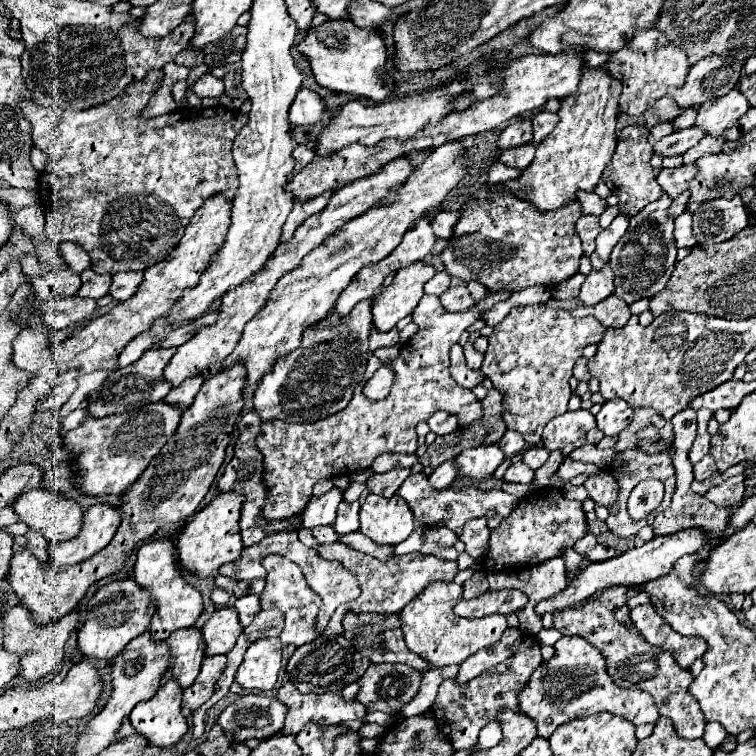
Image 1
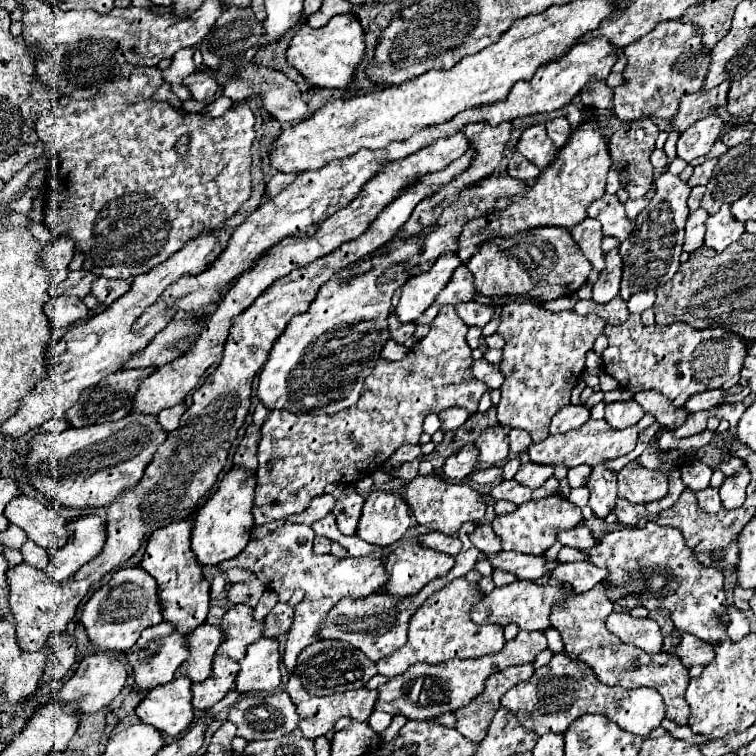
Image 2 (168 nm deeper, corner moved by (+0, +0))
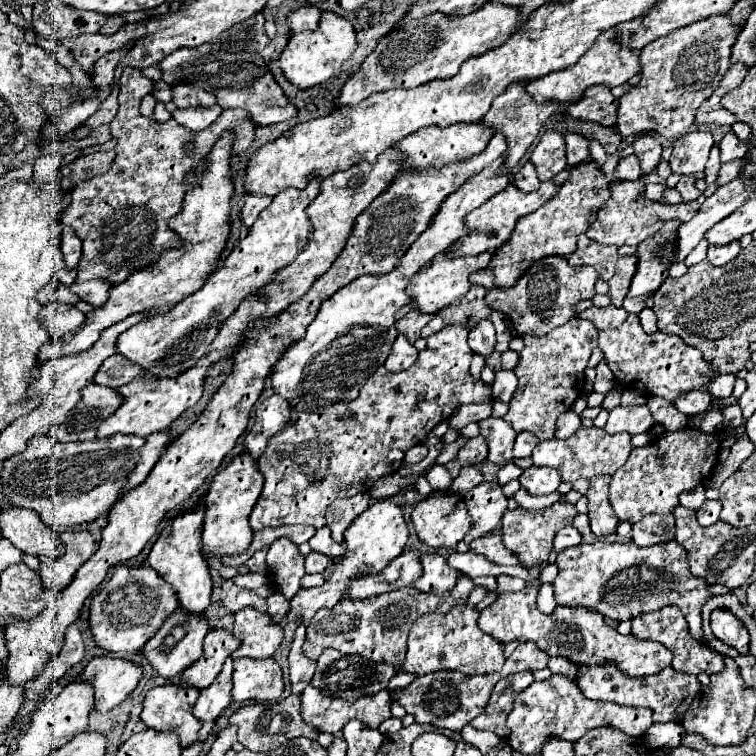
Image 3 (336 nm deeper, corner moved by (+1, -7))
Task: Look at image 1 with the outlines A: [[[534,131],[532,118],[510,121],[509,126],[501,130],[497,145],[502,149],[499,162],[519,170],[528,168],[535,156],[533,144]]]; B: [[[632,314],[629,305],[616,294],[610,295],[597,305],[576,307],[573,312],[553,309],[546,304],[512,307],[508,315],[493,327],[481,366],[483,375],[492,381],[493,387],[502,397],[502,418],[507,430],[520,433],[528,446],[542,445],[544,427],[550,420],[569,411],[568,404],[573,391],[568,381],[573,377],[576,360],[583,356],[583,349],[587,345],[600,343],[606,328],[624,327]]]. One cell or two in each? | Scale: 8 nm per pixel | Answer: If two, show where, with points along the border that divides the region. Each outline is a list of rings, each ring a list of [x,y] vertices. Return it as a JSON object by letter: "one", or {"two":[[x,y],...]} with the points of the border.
{"A":{"two":[[532,143],[529,142],[503,150]]},"B":{"two":[[572,312],[577,317],[591,315],[606,327]]}}

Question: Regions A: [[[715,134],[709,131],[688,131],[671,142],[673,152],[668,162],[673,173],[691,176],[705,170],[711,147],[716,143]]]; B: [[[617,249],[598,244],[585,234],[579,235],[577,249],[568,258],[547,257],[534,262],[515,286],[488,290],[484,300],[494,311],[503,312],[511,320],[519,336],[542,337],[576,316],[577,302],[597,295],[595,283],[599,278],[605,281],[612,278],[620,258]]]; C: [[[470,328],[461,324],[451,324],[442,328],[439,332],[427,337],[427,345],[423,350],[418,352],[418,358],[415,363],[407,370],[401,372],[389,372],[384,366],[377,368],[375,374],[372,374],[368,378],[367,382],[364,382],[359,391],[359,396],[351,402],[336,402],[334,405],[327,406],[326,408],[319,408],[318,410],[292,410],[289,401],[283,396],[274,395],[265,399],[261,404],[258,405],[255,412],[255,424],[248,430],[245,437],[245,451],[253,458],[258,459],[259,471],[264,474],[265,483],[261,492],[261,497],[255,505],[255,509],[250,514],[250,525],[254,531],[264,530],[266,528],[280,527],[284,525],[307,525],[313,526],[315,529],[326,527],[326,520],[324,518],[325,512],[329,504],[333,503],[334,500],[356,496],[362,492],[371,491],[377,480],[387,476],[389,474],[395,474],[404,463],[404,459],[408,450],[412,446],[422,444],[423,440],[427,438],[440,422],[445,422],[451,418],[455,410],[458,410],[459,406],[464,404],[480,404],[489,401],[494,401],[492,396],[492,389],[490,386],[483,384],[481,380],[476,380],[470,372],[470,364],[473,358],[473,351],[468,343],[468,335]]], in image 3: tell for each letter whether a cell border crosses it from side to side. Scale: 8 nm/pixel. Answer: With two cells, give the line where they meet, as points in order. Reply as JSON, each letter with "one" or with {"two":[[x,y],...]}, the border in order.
{"A":"one","B":{"two":[[566,258],[573,266],[591,266],[600,277]]},"C":{"two":[[292,410],[289,419],[269,440],[258,458]]}}

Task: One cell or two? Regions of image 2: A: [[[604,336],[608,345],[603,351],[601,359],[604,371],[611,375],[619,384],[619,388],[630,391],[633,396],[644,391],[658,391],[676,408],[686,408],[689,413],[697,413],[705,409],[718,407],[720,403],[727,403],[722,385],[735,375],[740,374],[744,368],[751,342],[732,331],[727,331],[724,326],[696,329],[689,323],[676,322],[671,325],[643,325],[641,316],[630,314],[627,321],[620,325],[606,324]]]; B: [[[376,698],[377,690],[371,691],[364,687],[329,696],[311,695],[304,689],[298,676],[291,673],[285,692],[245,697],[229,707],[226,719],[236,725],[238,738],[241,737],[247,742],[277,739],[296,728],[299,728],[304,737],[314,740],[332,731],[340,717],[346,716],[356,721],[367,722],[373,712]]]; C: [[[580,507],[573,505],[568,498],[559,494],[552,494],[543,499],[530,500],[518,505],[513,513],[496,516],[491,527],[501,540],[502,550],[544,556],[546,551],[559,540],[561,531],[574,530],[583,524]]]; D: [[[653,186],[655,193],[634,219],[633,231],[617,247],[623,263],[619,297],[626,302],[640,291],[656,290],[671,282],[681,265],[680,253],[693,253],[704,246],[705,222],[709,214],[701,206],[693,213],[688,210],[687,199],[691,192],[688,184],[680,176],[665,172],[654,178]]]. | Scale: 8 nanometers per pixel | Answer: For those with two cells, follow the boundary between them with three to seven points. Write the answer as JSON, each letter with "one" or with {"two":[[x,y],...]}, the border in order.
{"A":{"two":[[721,389],[708,389],[695,393],[684,403],[685,407]]},"B":{"two":[[285,692],[299,716],[298,727]]},"C":"one","D":{"two":[[690,212],[684,223],[683,250]]}}

